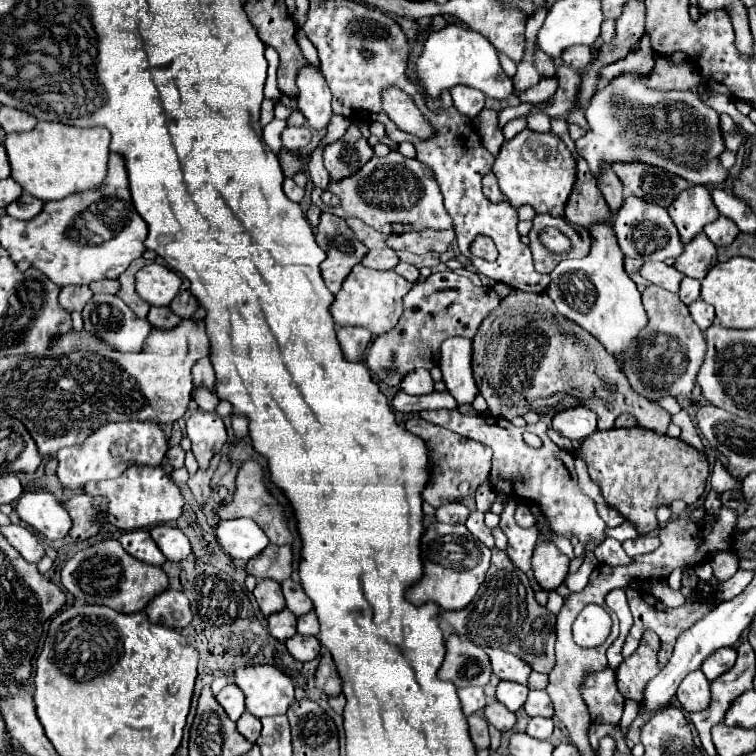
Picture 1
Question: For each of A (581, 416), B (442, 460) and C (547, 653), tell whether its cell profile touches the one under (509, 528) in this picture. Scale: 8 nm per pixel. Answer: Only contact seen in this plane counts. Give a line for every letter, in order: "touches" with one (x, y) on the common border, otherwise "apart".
A: apart
B: apart
C: touches (512, 562)

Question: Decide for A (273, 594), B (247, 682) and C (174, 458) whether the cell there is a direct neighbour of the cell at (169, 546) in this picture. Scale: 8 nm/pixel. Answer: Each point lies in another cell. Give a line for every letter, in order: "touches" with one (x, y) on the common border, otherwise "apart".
A: apart
B: apart
C: apart

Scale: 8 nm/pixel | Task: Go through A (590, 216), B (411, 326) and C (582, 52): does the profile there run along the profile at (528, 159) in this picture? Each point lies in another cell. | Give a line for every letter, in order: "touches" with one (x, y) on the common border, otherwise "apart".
A: touches (573, 186)
B: apart
C: apart

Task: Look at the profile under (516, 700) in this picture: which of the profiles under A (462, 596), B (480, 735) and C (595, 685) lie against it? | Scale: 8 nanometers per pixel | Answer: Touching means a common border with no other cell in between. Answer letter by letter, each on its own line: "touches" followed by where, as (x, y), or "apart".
A: apart
B: apart
C: apart

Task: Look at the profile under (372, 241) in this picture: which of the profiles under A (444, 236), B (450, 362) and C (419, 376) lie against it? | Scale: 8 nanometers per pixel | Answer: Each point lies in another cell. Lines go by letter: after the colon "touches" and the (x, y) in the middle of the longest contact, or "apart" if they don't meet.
A: touches (389, 246)
B: apart
C: apart

